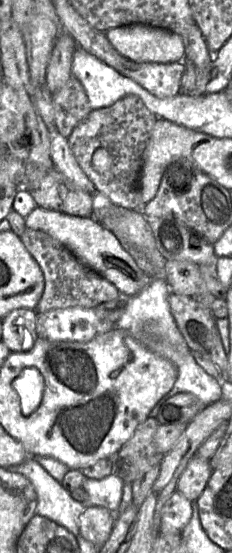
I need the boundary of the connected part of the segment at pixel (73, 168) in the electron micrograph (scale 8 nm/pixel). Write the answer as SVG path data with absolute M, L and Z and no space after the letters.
M57 130L48 132L54 168L69 179L74 185L93 195L96 192L96 189L76 161L70 150L67 138L60 135Z

